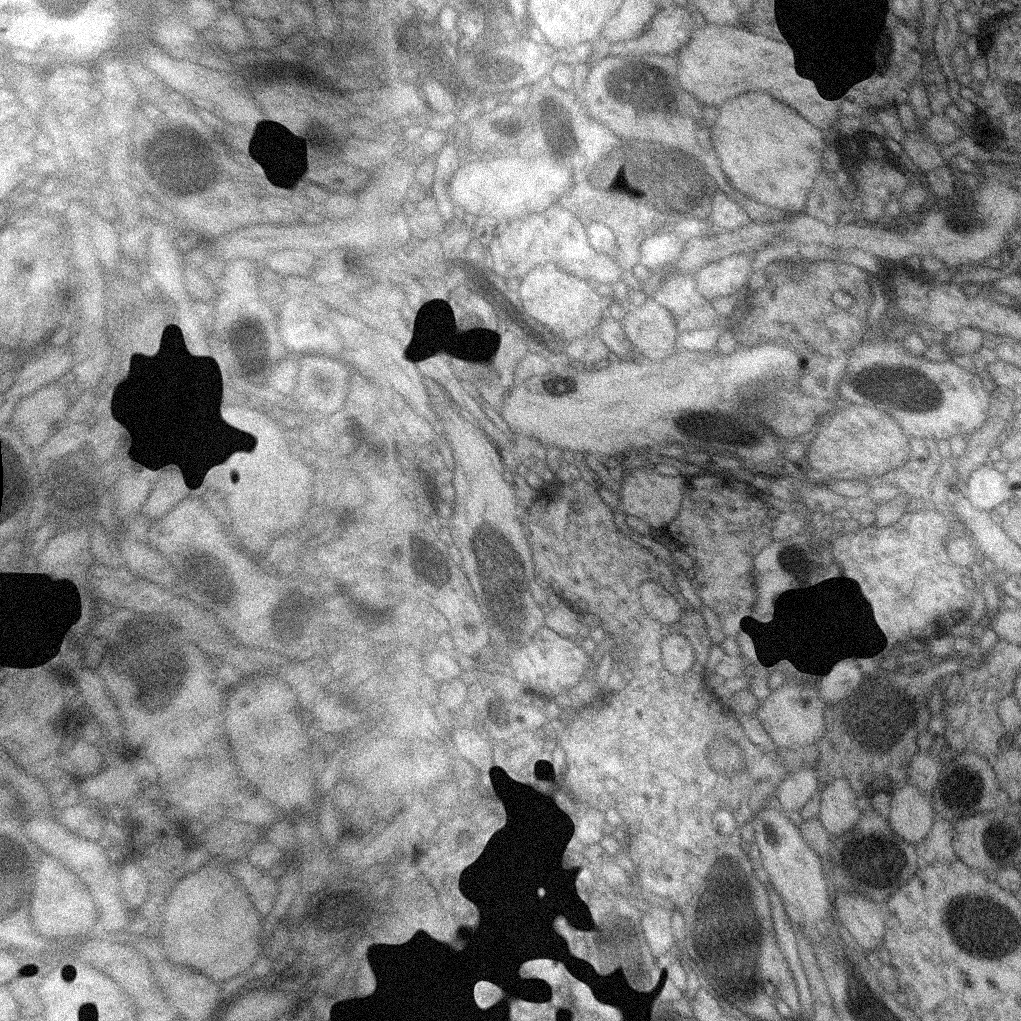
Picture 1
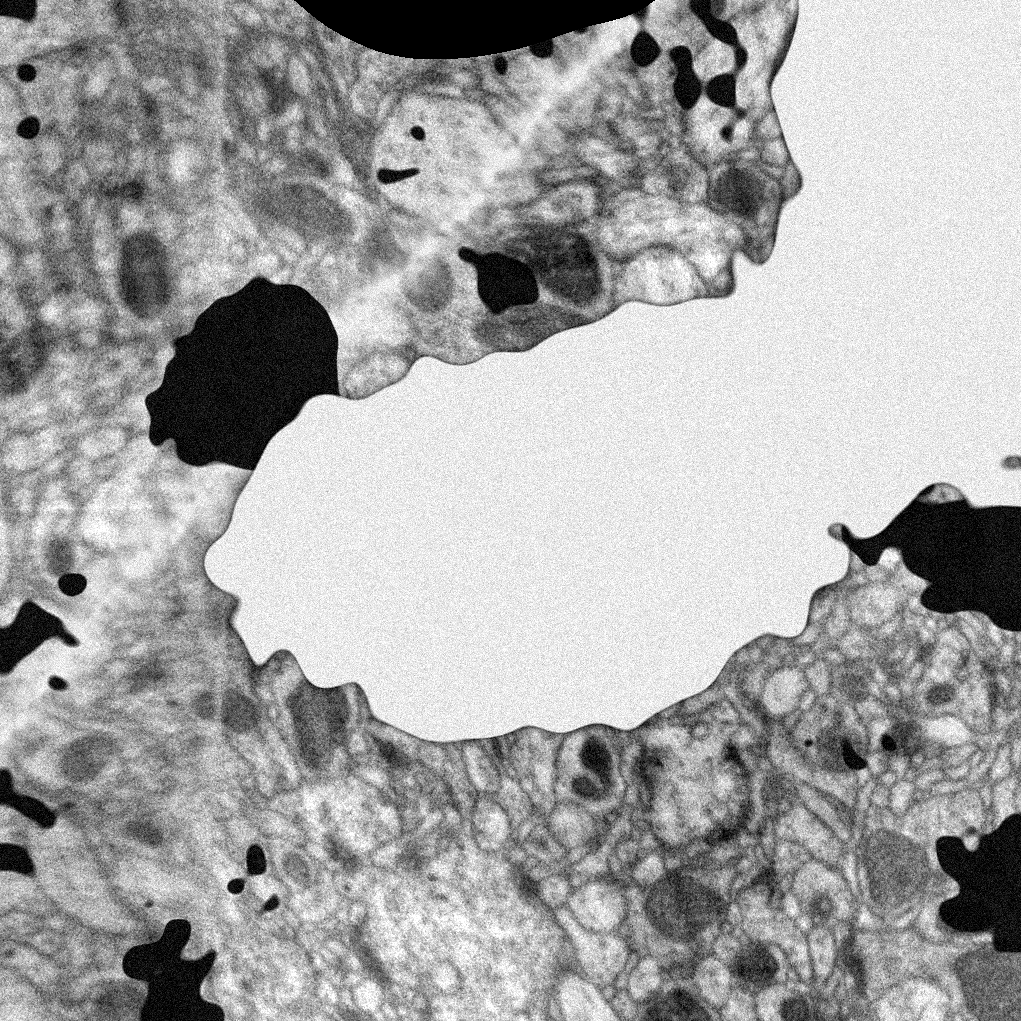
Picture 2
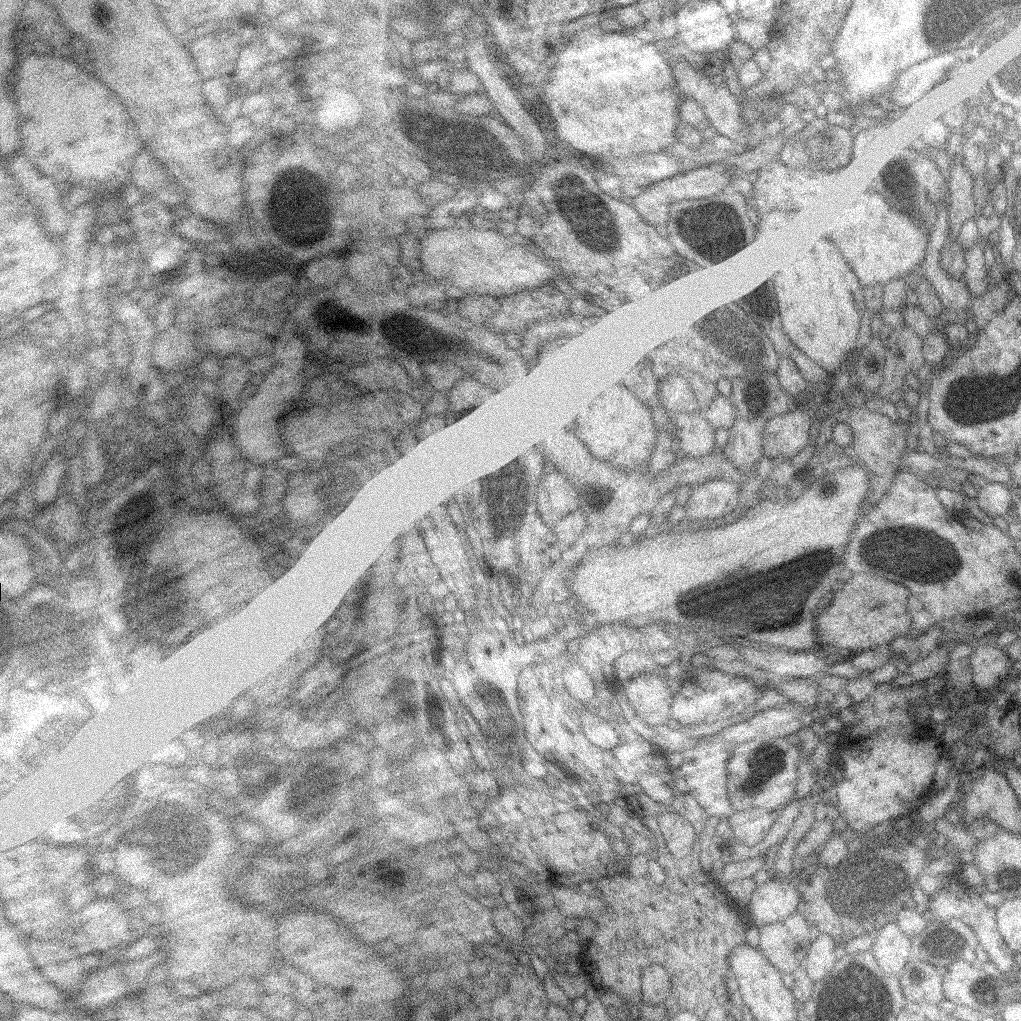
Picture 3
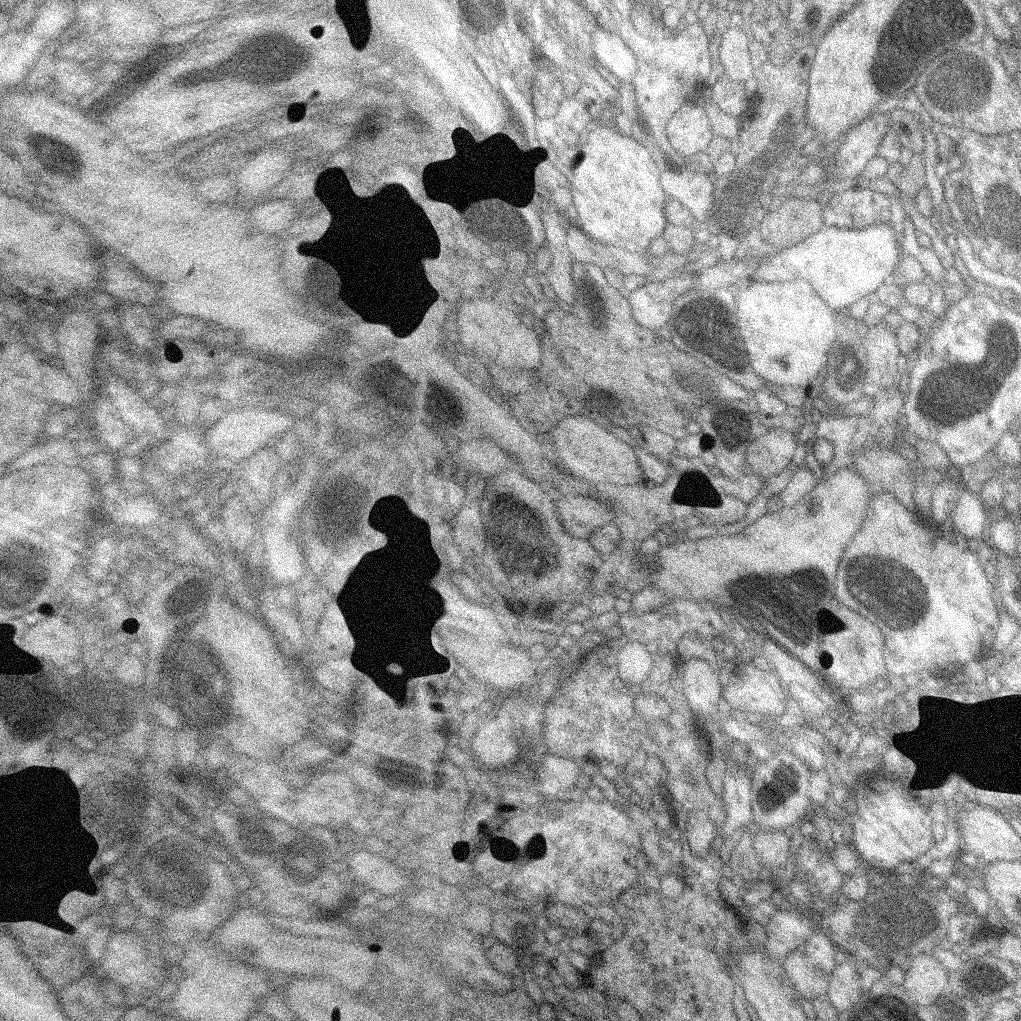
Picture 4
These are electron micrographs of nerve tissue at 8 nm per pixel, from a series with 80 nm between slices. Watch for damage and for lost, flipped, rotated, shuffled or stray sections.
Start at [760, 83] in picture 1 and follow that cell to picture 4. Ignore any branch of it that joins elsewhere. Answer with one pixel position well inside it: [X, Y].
[848, 266]

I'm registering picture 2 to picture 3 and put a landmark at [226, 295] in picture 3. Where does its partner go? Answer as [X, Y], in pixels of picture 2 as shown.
[66, 391]

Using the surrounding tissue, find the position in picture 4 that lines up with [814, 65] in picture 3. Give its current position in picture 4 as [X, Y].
[782, 146]

